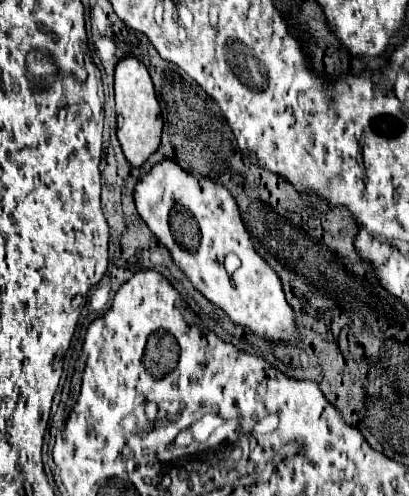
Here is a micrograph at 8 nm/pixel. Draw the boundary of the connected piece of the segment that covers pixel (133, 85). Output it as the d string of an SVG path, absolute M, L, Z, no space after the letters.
M125 57L115 69L115 101L117 101L117 139L131 167L139 169L159 149L163 135L161 107L151 83L151 77L141 61Z

